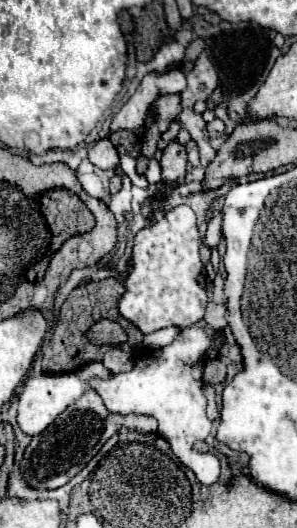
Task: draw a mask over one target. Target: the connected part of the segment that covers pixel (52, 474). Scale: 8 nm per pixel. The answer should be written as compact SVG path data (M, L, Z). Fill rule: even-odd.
M87 391L79 401L75 401L73 405L69 405L57 419L55 423L51 423L51 427L47 427L41 435L33 437L33 441L29 443L29 447L25 449L25 457L23 457L23 463L21 463L21 471L27 479L27 483L35 489L57 489L61 485L65 485L69 479L73 479L97 453L99 449L103 447L103 443L119 433L121 427L127 427L131 431L137 431L137 433L157 433L157 421L153 417L147 417L147 415L119 415L119 413L111 413L103 399L95 393L95 391Z

